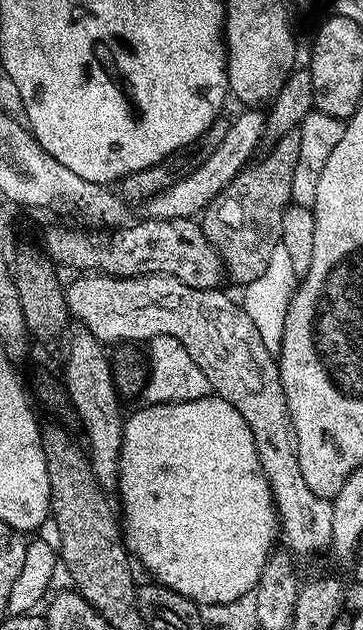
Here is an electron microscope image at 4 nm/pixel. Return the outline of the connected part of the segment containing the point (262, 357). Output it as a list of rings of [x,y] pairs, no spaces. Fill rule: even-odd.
[[[153,272],[147,276],[129,276],[127,278],[117,278],[114,276],[106,276],[103,274],[88,274],[85,280],[76,280],[72,285],[66,288],[66,301],[68,310],[73,317],[78,321],[81,320],[83,327],[97,337],[105,345],[116,346],[121,342],[140,342],[136,340],[151,341],[158,336],[171,336],[178,341],[182,347],[188,351],[188,356],[197,364],[199,371],[206,377],[210,385],[211,391],[217,396],[221,396],[226,402],[230,402],[230,406],[234,406],[237,416],[246,418],[246,426],[250,426],[250,430],[254,434],[254,446],[258,450],[258,458],[260,464],[268,464],[268,468],[272,468],[272,460],[294,460],[298,461],[298,454],[296,453],[296,435],[294,434],[294,426],[292,419],[288,413],[288,403],[286,402],[286,394],[284,387],[280,381],[280,365],[277,357],[270,350],[266,348],[262,337],[258,334],[257,326],[250,320],[247,313],[239,303],[236,304],[230,297],[224,293],[224,290],[213,290],[210,288],[191,288],[189,284],[184,284],[174,276],[165,276],[162,272]]]

